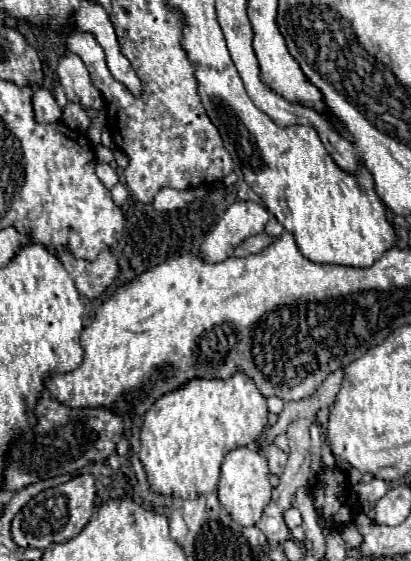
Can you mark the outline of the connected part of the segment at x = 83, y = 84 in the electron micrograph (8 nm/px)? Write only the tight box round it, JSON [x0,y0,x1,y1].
[58,52,104,110]

